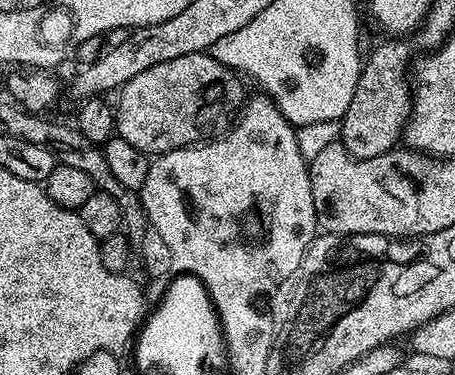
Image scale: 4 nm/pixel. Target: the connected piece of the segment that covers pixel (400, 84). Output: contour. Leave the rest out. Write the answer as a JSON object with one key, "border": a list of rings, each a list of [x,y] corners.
{"border":[[[388,39],[365,58],[358,87],[341,117],[339,142],[354,158],[374,158],[395,148],[412,109],[411,86],[407,71],[414,53],[404,39]]]}

